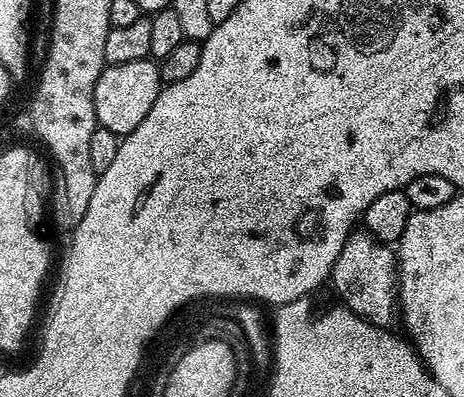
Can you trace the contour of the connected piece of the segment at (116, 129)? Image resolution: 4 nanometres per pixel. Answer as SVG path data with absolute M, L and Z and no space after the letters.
M154 59L106 65L97 78L97 86L93 86L96 125L109 130L114 136L127 136L133 130L137 130L137 126L141 126L145 114L149 114L153 102L157 102L159 92L164 86L158 63Z

